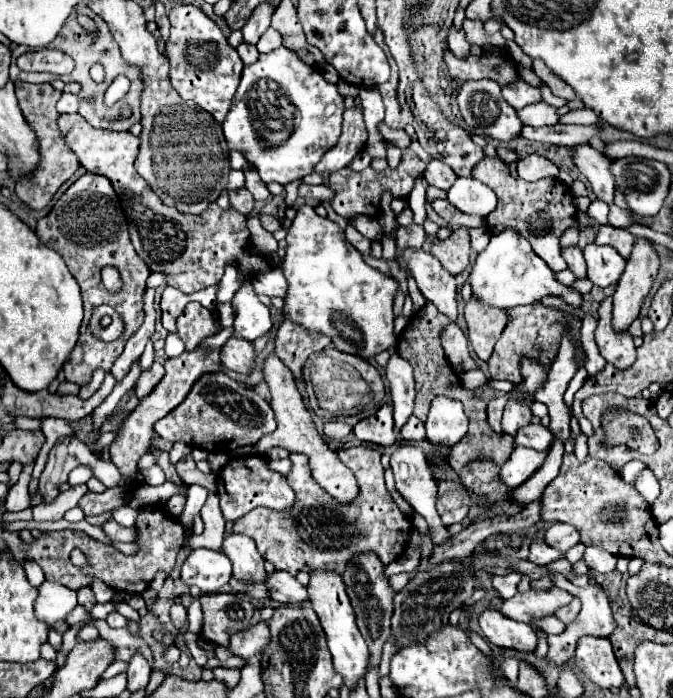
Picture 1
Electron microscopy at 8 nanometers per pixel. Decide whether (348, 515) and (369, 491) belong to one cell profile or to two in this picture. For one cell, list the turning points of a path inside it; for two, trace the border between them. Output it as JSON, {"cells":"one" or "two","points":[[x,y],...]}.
{"cells":"one","points":[[358,503]]}

